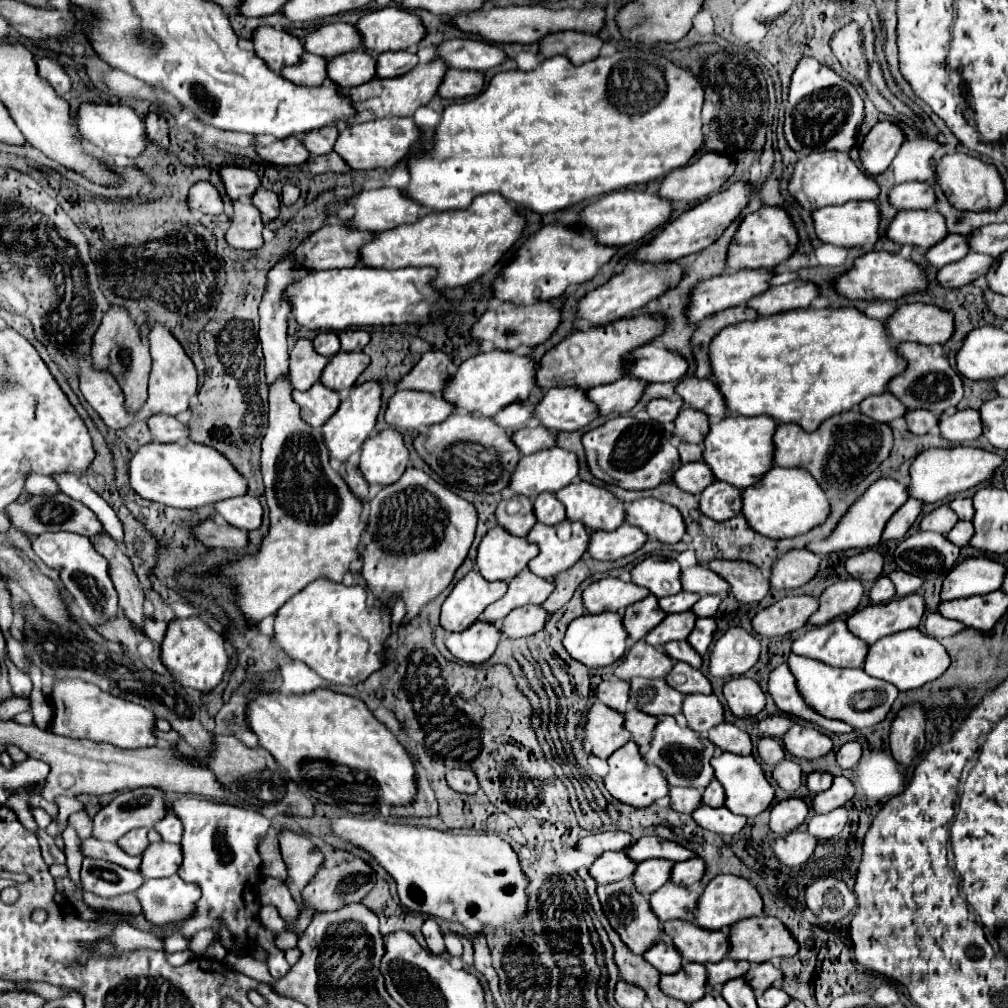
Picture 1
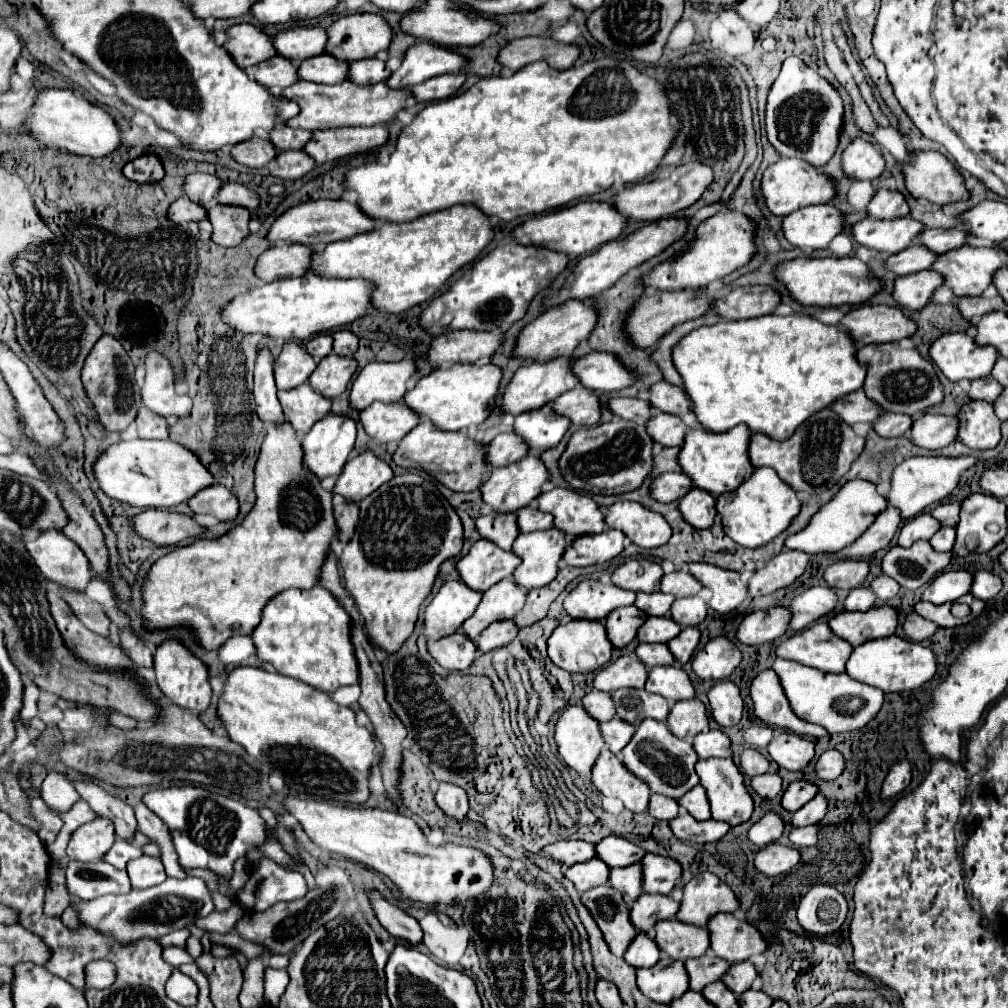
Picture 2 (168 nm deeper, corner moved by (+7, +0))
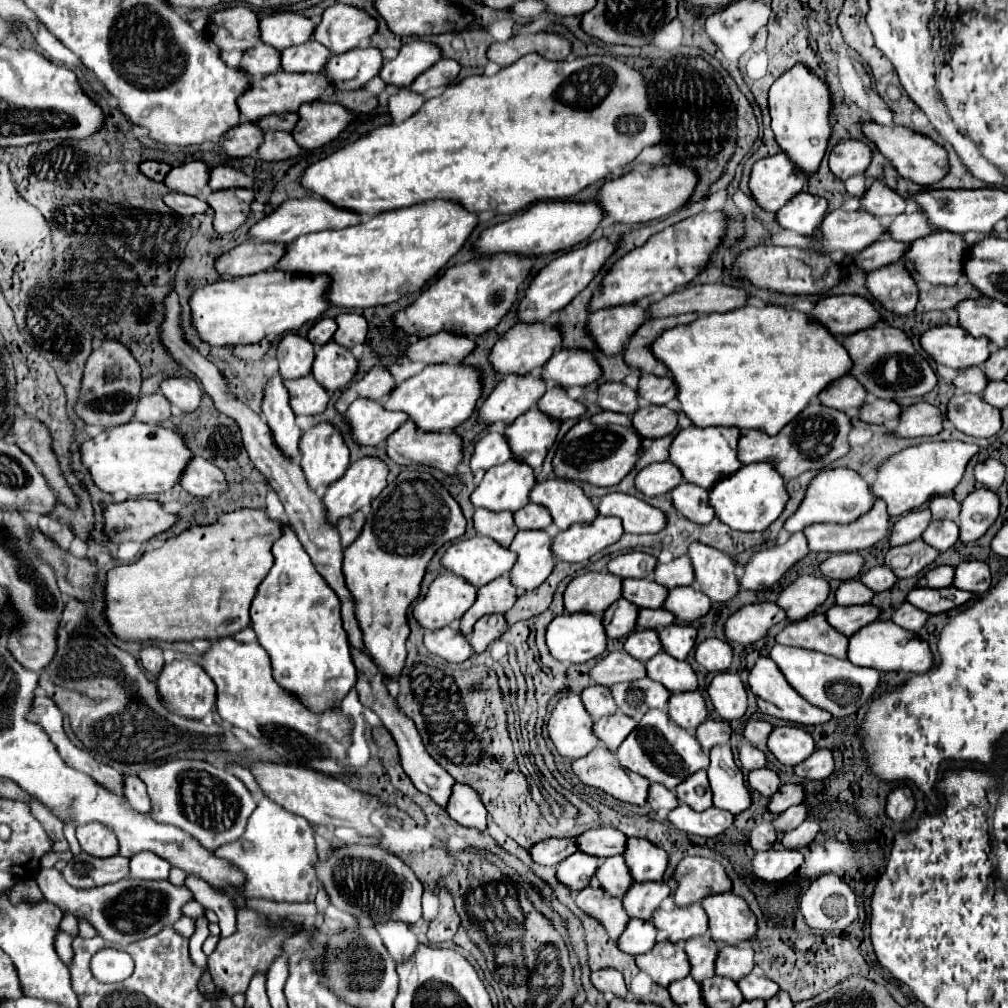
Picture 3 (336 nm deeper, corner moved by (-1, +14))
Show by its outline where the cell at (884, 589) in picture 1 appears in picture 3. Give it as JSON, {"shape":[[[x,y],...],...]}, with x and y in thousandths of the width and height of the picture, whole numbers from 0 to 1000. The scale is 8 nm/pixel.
{"shape":[[[850,573],[834,577],[834,581],[826,589],[828,589],[828,599],[832,599],[832,601],[860,599],[866,593],[866,587],[860,581],[854,581],[854,577]]]}

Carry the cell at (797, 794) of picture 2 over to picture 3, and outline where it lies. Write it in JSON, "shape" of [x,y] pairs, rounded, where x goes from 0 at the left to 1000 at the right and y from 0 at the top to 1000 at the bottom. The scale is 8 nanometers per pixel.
{"shape":[[[779,778],[779,780],[773,780],[771,788],[765,790],[763,798],[761,798],[761,804],[767,806],[767,808],[775,808],[779,806],[781,802],[789,800],[789,798],[795,798],[799,792],[799,786],[795,780],[787,780],[787,778]]]}

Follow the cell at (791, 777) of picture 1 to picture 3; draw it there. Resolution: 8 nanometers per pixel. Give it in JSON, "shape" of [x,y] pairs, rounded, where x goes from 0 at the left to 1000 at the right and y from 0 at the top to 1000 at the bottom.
{"shape":[[[763,762],[747,764],[743,768],[743,780],[755,790],[767,790],[773,784],[773,770]]]}

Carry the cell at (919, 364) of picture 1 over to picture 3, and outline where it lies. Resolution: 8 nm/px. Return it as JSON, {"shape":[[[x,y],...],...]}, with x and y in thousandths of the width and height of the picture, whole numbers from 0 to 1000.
{"shape":[[[862,323],[858,327],[838,333],[834,341],[838,343],[838,347],[846,357],[842,373],[850,375],[850,379],[854,379],[854,383],[870,395],[880,395],[880,397],[898,393],[914,395],[916,391],[924,389],[930,381],[930,371],[926,369],[922,357],[906,345],[902,333],[892,325]]]}

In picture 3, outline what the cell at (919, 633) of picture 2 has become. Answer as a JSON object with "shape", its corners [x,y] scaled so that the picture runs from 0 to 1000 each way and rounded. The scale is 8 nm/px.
{"shape":[[[896,597],[896,599],[884,609],[884,615],[886,615],[890,621],[902,625],[902,627],[912,627],[912,625],[916,623],[916,619],[920,617],[920,613],[922,613],[922,611],[920,611],[918,607],[910,605],[908,601],[902,601],[900,597]]]}

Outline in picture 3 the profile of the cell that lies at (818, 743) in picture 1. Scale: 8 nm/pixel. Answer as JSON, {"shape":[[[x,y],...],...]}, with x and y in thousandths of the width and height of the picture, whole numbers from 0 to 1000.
{"shape":[[[771,720],[763,728],[761,734],[763,746],[779,760],[791,760],[799,752],[803,752],[809,744],[809,736],[805,728],[801,728],[795,720]]]}

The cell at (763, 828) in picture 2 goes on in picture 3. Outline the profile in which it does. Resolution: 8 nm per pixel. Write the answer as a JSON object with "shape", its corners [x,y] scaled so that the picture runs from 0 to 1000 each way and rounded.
{"shape":[[[755,815],[753,819],[749,819],[745,823],[745,829],[743,829],[743,837],[749,845],[753,843],[763,843],[767,837],[769,837],[769,831],[771,831],[771,825],[767,823],[765,815]]]}

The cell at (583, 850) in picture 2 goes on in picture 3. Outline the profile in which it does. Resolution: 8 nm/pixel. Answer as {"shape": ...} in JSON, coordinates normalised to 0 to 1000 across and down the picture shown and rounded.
{"shape":[[[543,831],[535,837],[531,837],[525,847],[527,853],[539,859],[553,859],[557,853],[561,853],[564,847],[568,847],[572,841],[568,839],[568,831]]]}

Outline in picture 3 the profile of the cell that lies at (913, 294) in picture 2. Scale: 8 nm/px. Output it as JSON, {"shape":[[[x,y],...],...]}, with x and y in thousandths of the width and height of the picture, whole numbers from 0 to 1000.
{"shape":[[[884,262],[866,268],[858,276],[858,284],[874,302],[876,308],[884,312],[904,312],[910,302],[910,282],[906,282],[904,272],[894,262]]]}

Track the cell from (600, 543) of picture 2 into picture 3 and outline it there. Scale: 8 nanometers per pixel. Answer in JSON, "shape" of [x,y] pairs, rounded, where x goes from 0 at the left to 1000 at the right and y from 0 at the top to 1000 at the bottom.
{"shape":[[[592,512],[584,520],[568,520],[564,526],[551,530],[547,548],[559,558],[578,558],[616,534],[616,518],[612,514]]]}

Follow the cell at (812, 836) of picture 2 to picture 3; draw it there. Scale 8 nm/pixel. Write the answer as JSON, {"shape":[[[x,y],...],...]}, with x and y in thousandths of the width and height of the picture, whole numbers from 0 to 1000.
{"shape":[[[799,813],[799,815],[797,815],[795,819],[791,819],[789,823],[779,825],[775,835],[777,835],[777,839],[783,841],[783,843],[795,843],[795,841],[803,839],[803,837],[809,833],[811,825],[813,825],[813,819],[811,819],[807,813]]]}

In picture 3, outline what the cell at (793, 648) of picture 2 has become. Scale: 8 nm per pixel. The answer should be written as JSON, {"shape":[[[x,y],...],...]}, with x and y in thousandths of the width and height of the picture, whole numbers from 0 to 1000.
{"shape":[[[803,609],[797,615],[781,619],[771,631],[771,639],[791,641],[799,645],[816,647],[828,653],[840,653],[840,637],[842,633],[832,629],[818,617],[816,609]]]}

